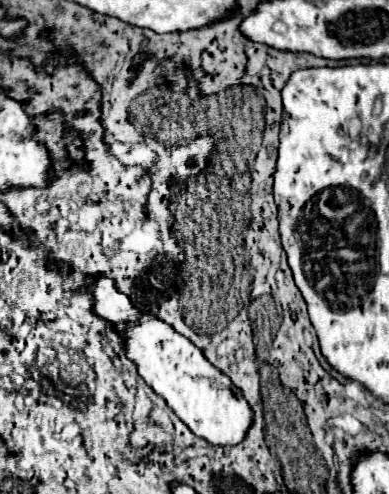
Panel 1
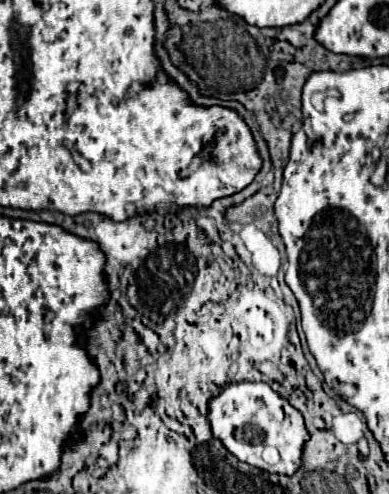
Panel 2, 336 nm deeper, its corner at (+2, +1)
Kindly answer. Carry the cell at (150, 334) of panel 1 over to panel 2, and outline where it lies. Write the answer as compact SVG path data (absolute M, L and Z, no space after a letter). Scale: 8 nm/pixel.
M264 382L228 384L216 398L212 398L208 420L212 434L242 462L286 476L292 476L302 464L304 444L308 442L304 418L288 400Z

